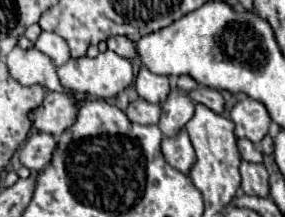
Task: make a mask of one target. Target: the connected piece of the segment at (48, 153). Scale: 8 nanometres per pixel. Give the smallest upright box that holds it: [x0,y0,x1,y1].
[20,133,56,171]

